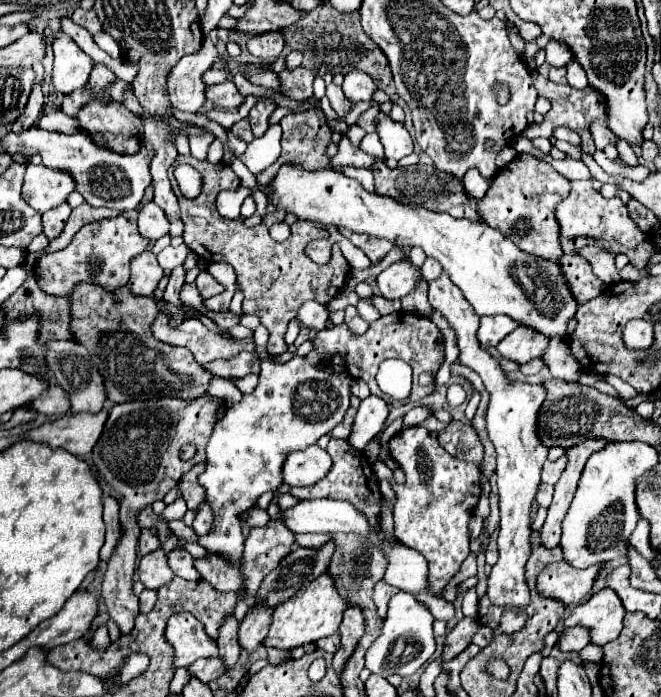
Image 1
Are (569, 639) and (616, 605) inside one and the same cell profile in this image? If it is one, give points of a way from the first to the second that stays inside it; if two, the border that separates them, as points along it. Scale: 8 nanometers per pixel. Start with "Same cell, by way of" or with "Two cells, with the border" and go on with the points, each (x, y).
Two cells, with the border (565, 629), (573, 628), (574, 626), (583, 626), (585, 627), (585, 629), (589, 629), (589, 643)

